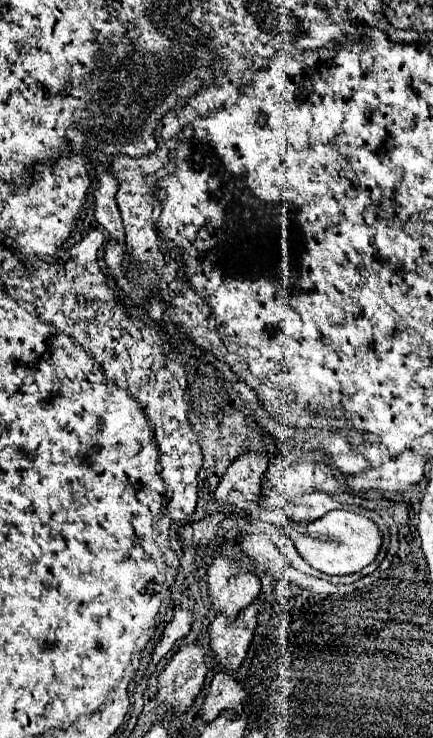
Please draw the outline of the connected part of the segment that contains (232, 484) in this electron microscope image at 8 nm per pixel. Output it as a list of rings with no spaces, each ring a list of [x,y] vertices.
[[[248,452],[234,460],[214,492],[216,504],[236,506],[242,510],[256,510],[260,500],[260,482],[266,468],[268,460],[264,454]]]

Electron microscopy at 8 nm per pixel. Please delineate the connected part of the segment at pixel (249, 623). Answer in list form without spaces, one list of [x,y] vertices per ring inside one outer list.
[[[256,602],[242,610],[236,620],[226,620],[224,614],[218,614],[210,624],[210,648],[214,660],[228,670],[238,670],[256,628]]]

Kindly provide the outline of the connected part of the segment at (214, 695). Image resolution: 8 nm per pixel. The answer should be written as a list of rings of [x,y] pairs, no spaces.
[[[224,672],[216,674],[208,688],[208,696],[204,698],[202,720],[212,722],[222,712],[226,712],[228,716],[240,714],[244,698],[246,698],[246,692],[232,676],[228,676]]]

